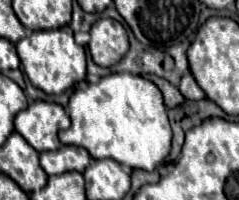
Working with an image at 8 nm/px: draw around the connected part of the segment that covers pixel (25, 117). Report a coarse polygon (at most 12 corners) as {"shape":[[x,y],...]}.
{"shape":[[30,102],[16,132],[36,150],[58,150],[70,126],[62,106]]}

